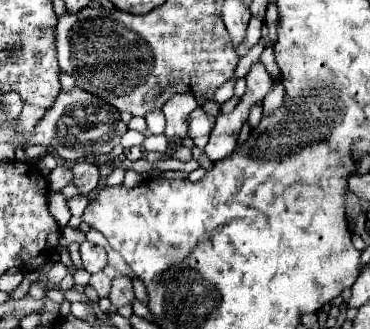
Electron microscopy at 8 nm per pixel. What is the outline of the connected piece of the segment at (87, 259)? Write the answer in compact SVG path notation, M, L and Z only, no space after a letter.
M84 241L80 245L80 255L82 255L82 267L88 273L98 273L98 271L102 271L108 265L104 247L98 247L98 245L90 243L90 241Z

